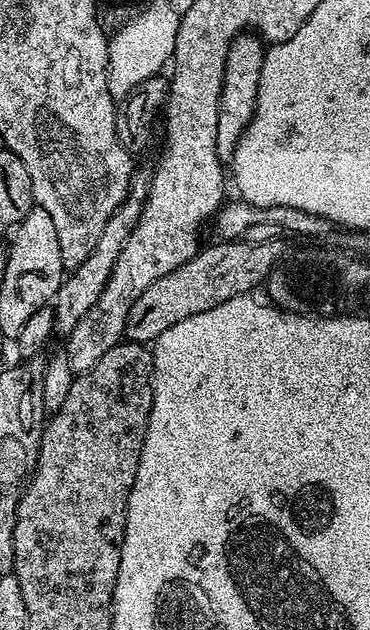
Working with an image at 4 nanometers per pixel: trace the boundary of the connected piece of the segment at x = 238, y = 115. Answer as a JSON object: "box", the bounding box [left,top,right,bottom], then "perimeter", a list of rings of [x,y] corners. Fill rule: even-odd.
{"box":[217,33,267,160],"perimeter":[[[242,33],[229,41],[227,61],[223,65],[223,89],[219,97],[219,125],[217,126],[217,156],[232,160],[237,142],[251,121],[259,93],[259,77],[267,47],[260,35]]]}

